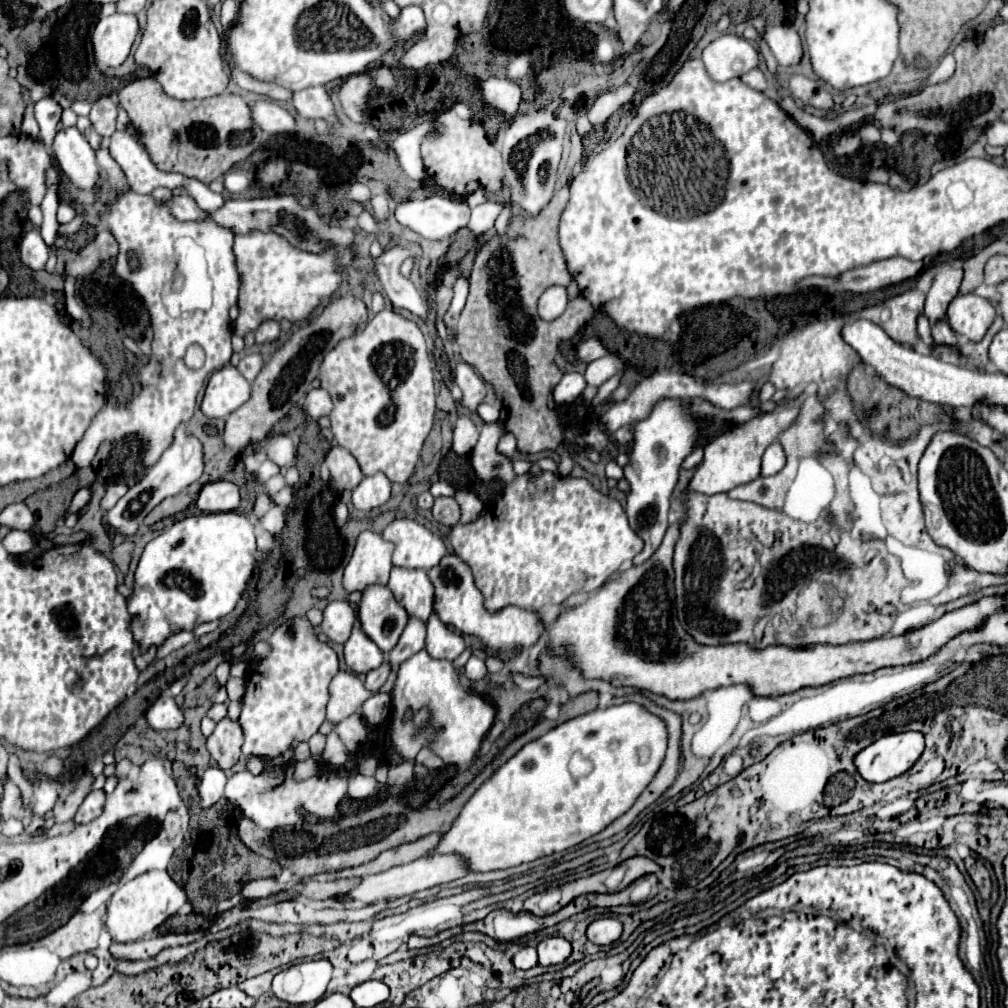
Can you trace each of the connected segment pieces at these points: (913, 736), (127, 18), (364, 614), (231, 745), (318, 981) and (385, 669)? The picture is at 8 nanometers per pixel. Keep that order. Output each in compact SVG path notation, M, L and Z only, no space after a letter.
M922 732L888 734L864 748L854 764L860 776L868 782L886 782L908 772L924 750Z
M112 14L100 18L92 34L94 56L100 70L120 66L134 44L138 34L138 18L134 14Z
M372 584L372 588L366 588L362 592L358 618L362 624L362 632L382 652L390 652L408 622L408 612L396 602L388 586Z
M226 716L216 724L214 734L208 738L208 752L220 764L220 768L226 770L240 760L242 742L244 742L244 732L238 720L230 720Z
M308 960L294 964L274 976L272 992L288 1004L308 1004L318 1002L332 978L332 964L322 960Z
M384 660L384 664L380 664L380 668L374 668L372 672L368 672L366 682L364 682L366 688L368 688L370 692L378 692L378 690L384 686L390 670L392 670L392 666L388 664L388 660Z

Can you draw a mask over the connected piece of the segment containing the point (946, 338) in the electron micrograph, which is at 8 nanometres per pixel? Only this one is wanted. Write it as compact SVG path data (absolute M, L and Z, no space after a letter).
M944 320L932 326L932 336L934 336L934 342L936 344L952 344L952 346L958 346L958 336L952 332L952 328Z

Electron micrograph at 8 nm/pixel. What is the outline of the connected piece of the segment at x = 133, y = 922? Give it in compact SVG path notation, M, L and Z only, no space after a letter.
M150 870L136 876L130 882L118 886L108 902L108 918L106 926L114 938L114 942L134 942L158 928L166 918L174 916L184 904L188 896L182 886L178 886L166 870Z

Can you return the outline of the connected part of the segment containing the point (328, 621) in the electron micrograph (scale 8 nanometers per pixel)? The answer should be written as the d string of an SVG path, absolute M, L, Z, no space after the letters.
M330 602L322 612L322 632L336 644L344 644L354 626L356 614L348 602Z

